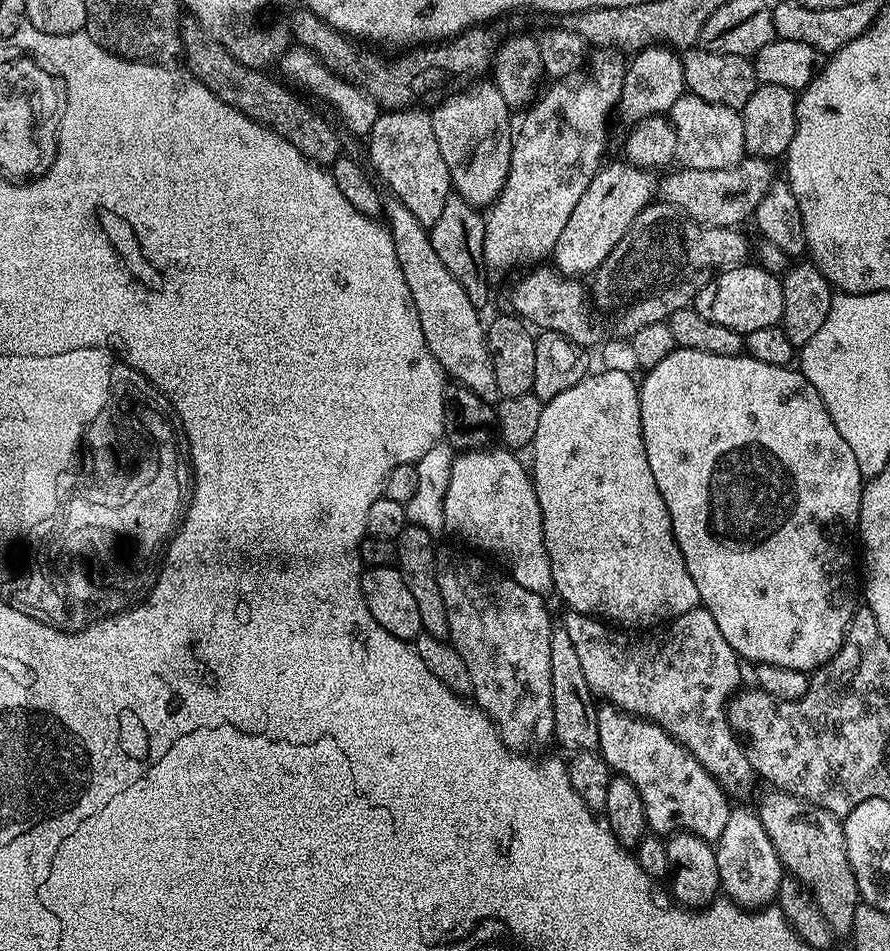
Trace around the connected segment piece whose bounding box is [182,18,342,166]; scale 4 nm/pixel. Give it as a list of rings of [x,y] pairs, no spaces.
[[[188,18],[183,21],[182,35],[184,38],[182,56],[185,61],[188,59],[187,71],[202,81],[222,102],[226,102],[226,106],[246,114],[262,125],[269,126],[315,164],[330,166],[335,160],[340,159],[342,149],[339,134],[307,104],[309,103],[307,99],[289,90],[279,79],[271,80],[267,76],[269,74],[267,71],[247,68],[242,62],[238,62],[218,41],[208,35],[195,19]]]

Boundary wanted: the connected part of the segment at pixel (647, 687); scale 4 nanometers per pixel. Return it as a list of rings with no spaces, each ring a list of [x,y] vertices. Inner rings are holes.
[[[701,606],[677,616],[675,620],[667,621],[655,630],[637,634],[632,630],[621,630],[591,614],[571,610],[565,613],[562,626],[566,634],[570,634],[570,643],[578,653],[582,674],[586,674],[586,682],[593,697],[622,709],[626,714],[640,716],[643,720],[653,720],[658,726],[662,726],[662,730],[669,732],[682,746],[686,746],[686,750],[690,750],[690,754],[694,754],[694,758],[698,758],[698,762],[702,762],[702,766],[706,766],[708,773],[722,785],[733,801],[747,801],[744,799],[756,788],[758,772],[749,749],[742,743],[730,719],[728,709],[730,701],[741,687],[742,664],[730,642],[722,638],[722,630],[718,630],[714,614]]]

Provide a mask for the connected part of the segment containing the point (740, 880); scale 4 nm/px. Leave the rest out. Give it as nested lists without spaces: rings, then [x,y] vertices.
[[[736,806],[714,847],[718,858],[718,874],[722,892],[727,899],[745,910],[759,910],[771,905],[780,895],[780,883],[786,879],[786,869],[774,850],[774,842],[766,834],[759,815],[748,806]]]

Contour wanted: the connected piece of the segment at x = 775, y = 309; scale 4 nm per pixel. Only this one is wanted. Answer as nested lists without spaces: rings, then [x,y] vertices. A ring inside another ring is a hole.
[[[745,262],[717,271],[706,282],[706,286],[696,291],[694,307],[709,322],[718,322],[718,326],[727,326],[730,330],[747,334],[783,321],[784,286],[777,273],[767,272],[755,263]]]

